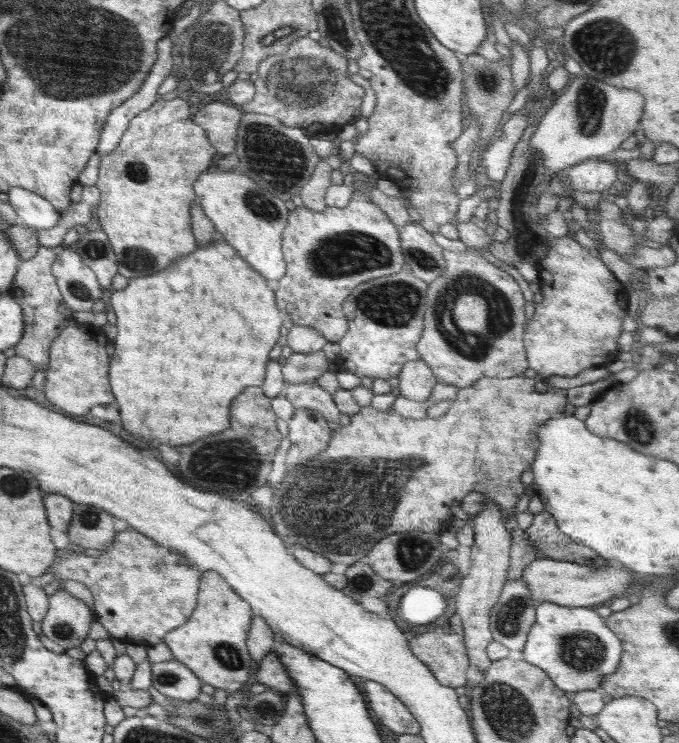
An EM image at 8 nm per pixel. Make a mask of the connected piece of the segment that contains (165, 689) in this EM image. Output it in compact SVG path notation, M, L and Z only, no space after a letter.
M171 659L151 666L152 686L169 698L190 701L199 697L204 683L181 662Z

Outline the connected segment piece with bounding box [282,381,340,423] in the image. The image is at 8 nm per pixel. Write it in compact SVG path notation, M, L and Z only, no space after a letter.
M316 381L290 383L284 395L295 409L312 409L328 422L339 423L340 411L333 395L326 392Z

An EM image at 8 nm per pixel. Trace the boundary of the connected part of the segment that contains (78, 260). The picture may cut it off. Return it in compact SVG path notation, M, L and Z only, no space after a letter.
M73 249L57 254L52 266L57 285L61 287L64 300L75 311L90 311L96 300L102 298L100 284L92 268Z

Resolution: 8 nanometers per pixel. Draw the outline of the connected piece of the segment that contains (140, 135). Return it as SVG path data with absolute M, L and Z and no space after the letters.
M180 97L169 101L158 98L148 110L132 118L118 147L101 157L99 178L95 184L100 191L99 227L106 233L115 252L117 272L129 280L165 270L174 258L196 250L190 215L190 202L195 198L193 186L203 173L209 171L218 152L210 145L206 131L193 121L189 106L190 102Z

